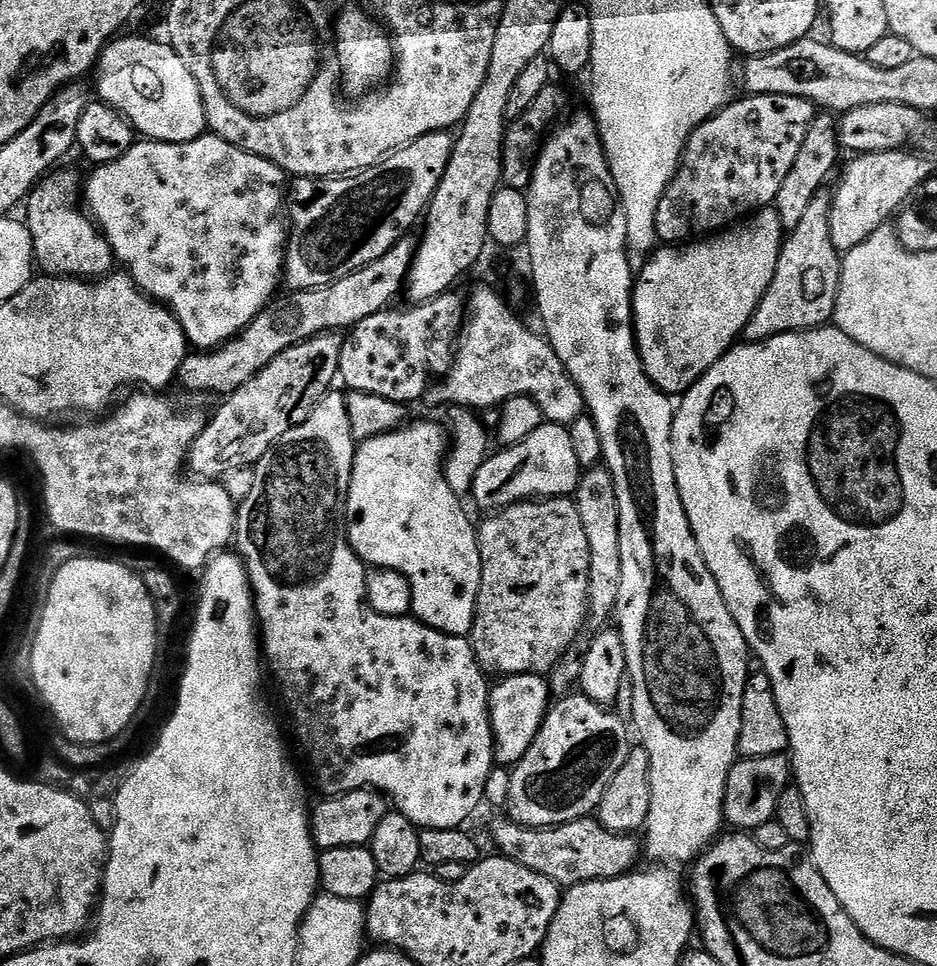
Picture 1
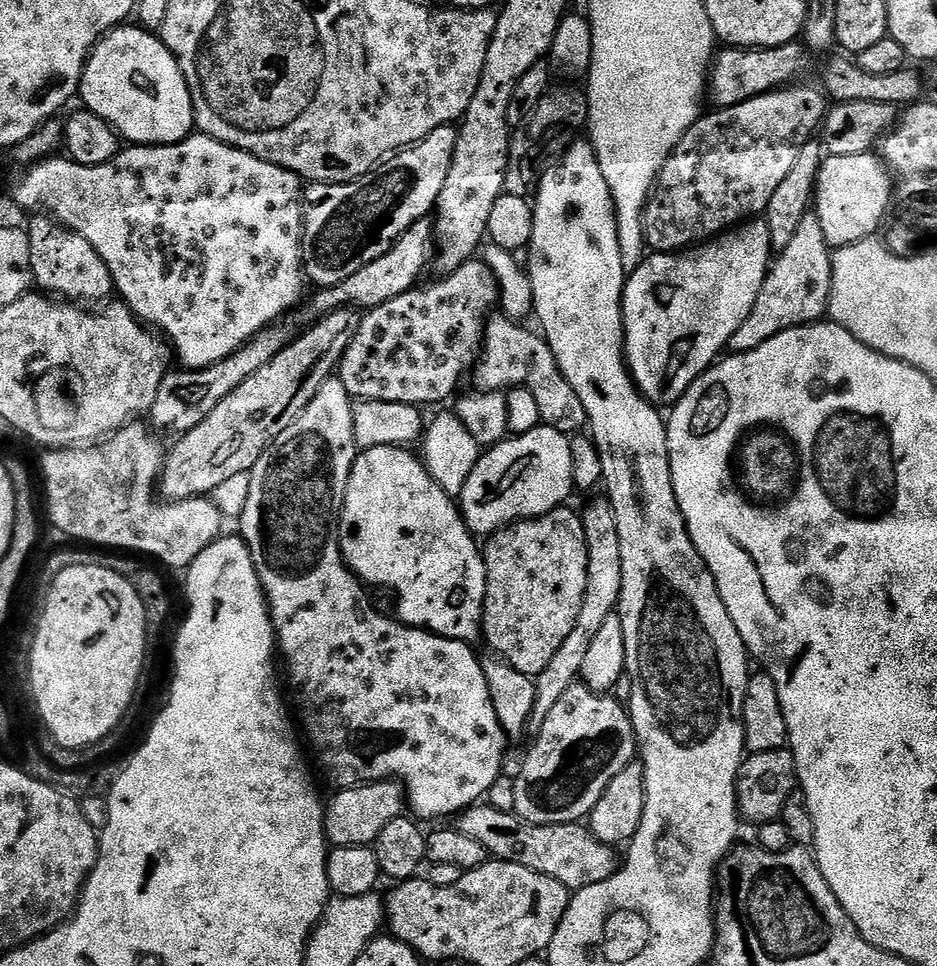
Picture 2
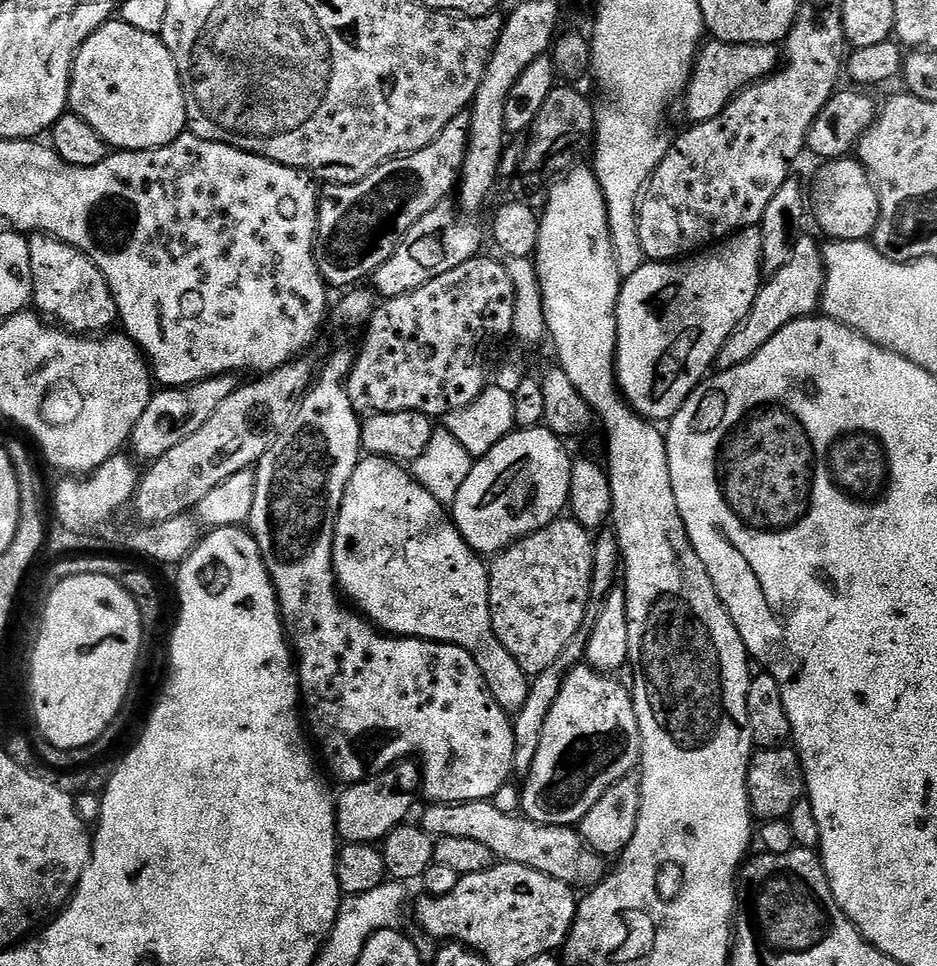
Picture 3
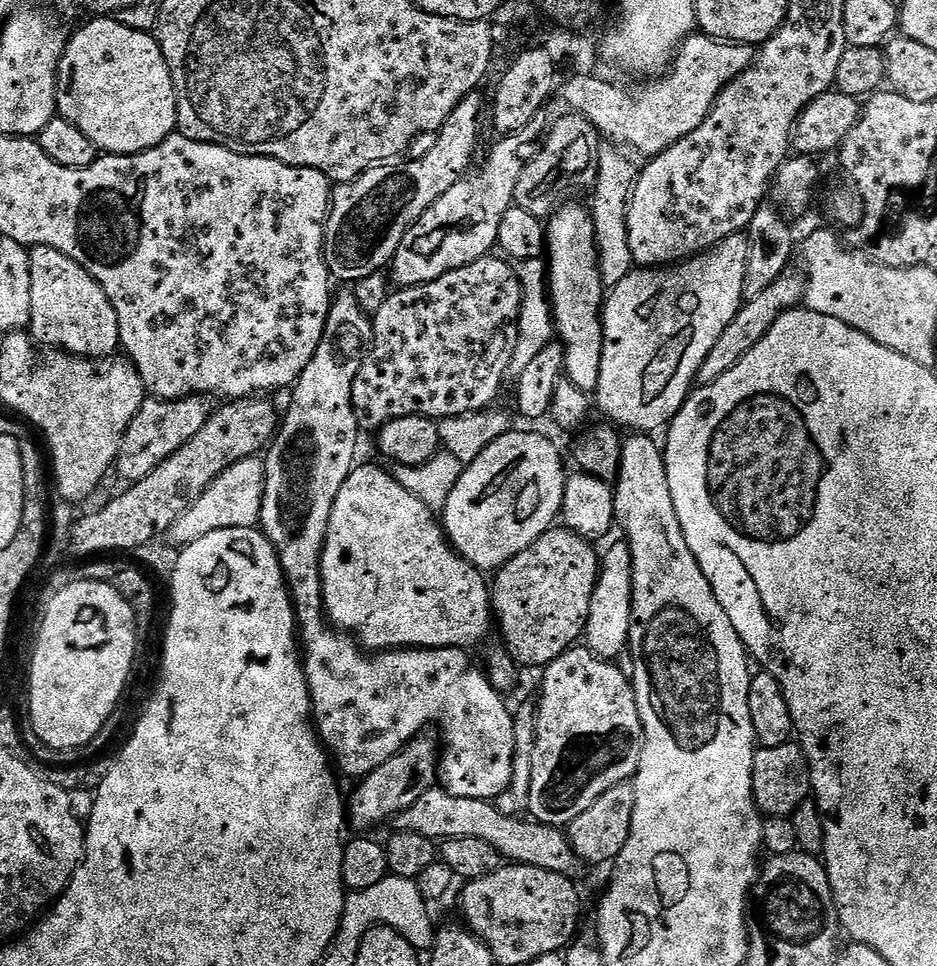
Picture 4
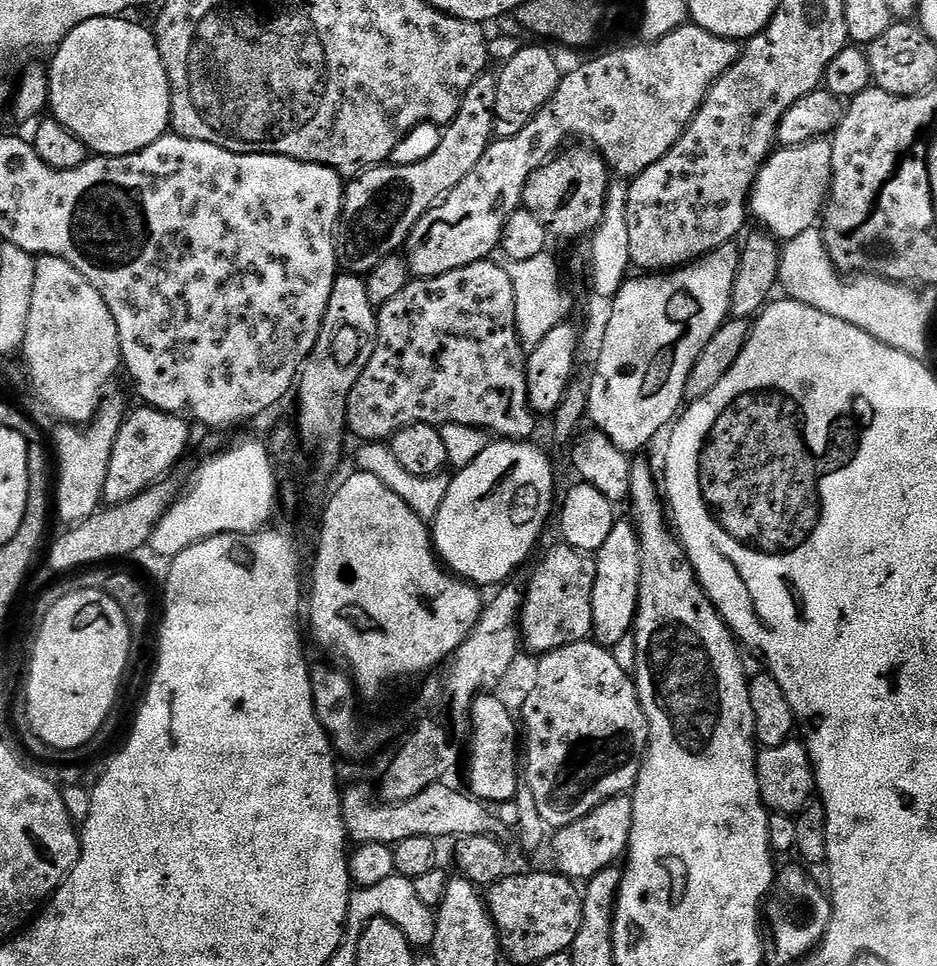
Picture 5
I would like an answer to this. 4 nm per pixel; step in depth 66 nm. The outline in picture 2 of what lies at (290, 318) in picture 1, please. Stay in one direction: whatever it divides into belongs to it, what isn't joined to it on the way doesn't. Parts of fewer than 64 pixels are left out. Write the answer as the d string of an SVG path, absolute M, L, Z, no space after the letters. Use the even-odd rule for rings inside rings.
M425 218L414 222L414 226L410 226L410 230L406 230L406 234L402 234L402 238L398 238L394 247L382 254L378 262L362 266L358 274L350 274L350 278L346 278L341 284L335 284L332 288L320 288L317 296L307 301L306 309L308 308L312 318L319 318L346 307L367 310L382 306L417 287L421 283L420 275L427 270L428 264L430 268L437 251L433 221ZM273 326L261 332L250 343L244 344L234 354L230 354L230 358L214 362L214 366L169 371L162 386L158 388L158 398L154 398L150 413L151 427L160 434L183 434L194 430L198 422L206 422L210 410L214 410L214 406L218 406L218 402L222 402L226 394L234 394L234 390L238 390L238 386L242 386L242 382L246 382L250 374L258 374L258 370L262 370L262 366L266 366L266 362L277 356L288 343L290 336L287 336L280 326Z

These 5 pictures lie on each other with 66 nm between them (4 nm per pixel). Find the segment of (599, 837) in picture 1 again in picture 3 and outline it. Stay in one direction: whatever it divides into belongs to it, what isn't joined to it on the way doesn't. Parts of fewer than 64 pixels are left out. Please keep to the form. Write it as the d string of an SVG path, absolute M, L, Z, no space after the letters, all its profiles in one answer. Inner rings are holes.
M475 800L461 804L429 803L427 807L424 817L419 817L418 823L424 832L433 838L470 838L473 842L482 842L482 846L487 846L494 853L497 861L526 866L530 870L538 870L550 878L558 878L558 882L566 882L573 890L581 890L580 888L591 890L606 875L605 861L581 838L575 827L563 824L539 824L523 814L515 816L502 814L502 810L498 810L498 806L494 806L491 800Z

